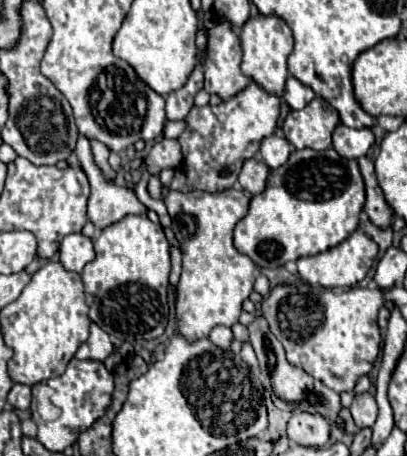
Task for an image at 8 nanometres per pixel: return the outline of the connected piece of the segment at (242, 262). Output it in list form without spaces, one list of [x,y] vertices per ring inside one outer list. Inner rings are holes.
[[[229,188],[223,192],[169,190],[163,200],[183,252],[183,272],[177,286],[177,316],[181,314],[177,330],[193,342],[209,336],[211,328],[217,324],[233,326],[241,314],[243,300],[253,292],[255,264],[233,246],[233,228],[245,218],[249,198],[241,190]]]

